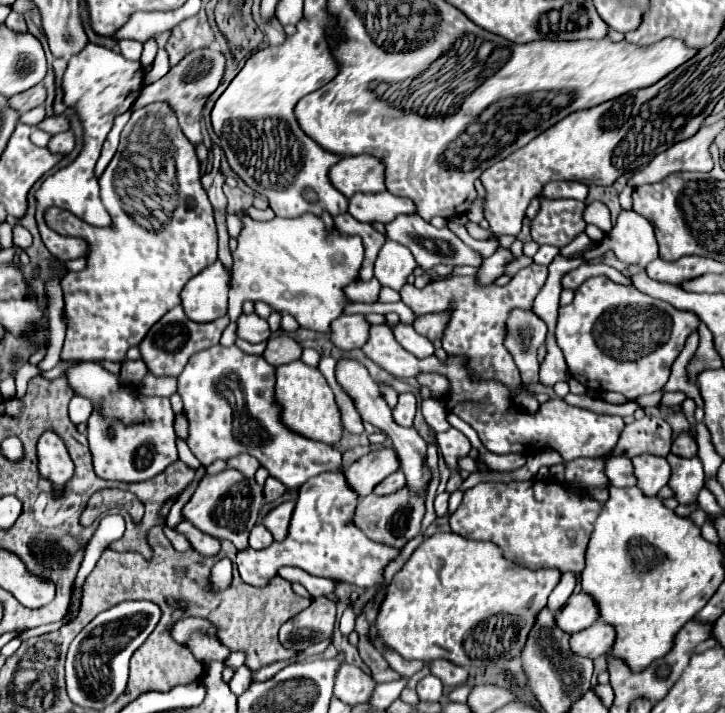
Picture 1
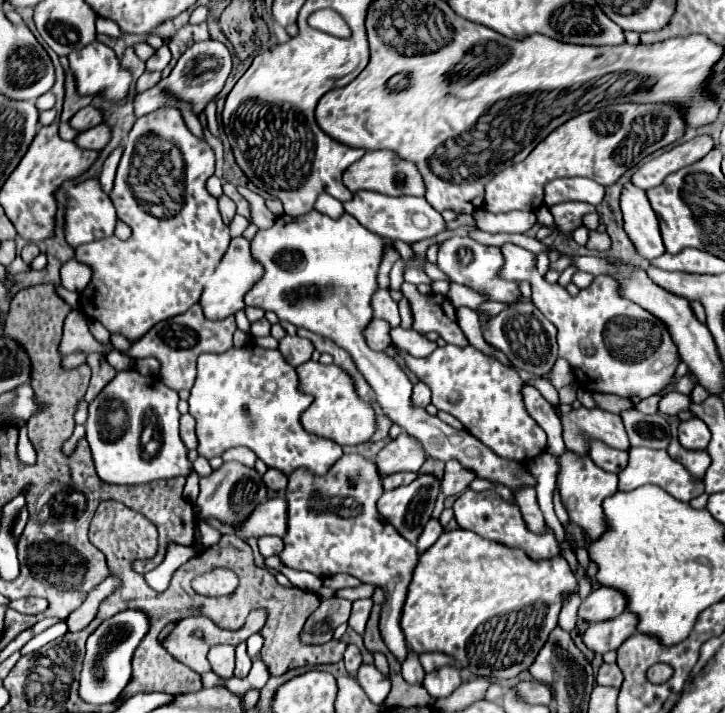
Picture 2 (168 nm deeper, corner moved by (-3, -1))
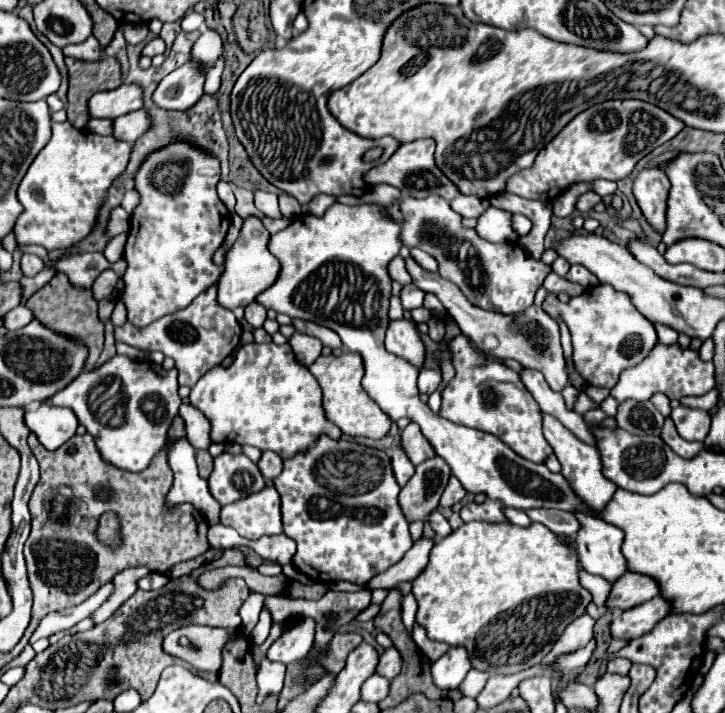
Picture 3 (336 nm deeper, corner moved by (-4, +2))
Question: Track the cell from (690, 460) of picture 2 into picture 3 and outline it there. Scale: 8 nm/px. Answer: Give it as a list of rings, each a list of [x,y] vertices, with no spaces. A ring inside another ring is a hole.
[[[665,418],[665,426],[663,426],[663,432],[661,432],[661,438],[681,458],[693,458],[701,450],[705,450],[703,442],[687,442],[687,440],[683,440],[679,436],[679,432],[677,432],[677,428],[675,428],[671,418]]]

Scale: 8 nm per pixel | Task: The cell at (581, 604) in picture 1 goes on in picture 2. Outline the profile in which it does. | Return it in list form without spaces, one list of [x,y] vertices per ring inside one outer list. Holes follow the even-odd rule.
[[[600,587],[598,591],[592,591],[580,605],[580,619],[584,621],[606,621],[614,619],[620,613],[628,609],[626,595],[622,591],[616,591],[612,587]]]

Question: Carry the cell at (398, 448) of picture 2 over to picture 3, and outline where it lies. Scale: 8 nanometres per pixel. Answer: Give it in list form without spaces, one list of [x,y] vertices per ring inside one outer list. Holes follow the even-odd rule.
[[[413,422],[405,430],[399,432],[399,444],[405,450],[405,454],[409,456],[413,466],[417,466],[417,464],[421,464],[421,462],[425,462],[425,460],[435,456],[433,446],[425,440],[425,436],[419,430],[419,426],[413,424]]]

